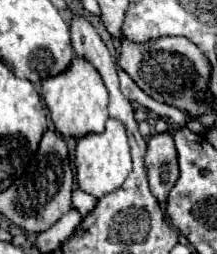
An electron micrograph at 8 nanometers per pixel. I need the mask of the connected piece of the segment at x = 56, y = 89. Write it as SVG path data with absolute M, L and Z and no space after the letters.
M75 57L65 73L45 79L41 83L41 87L43 87L43 99L45 99L45 105L51 113L55 129L63 137L79 139L89 133L103 133L105 131L105 123L109 119L107 89L103 87L103 79L99 79L99 73L95 71L95 67L91 67L91 63Z

